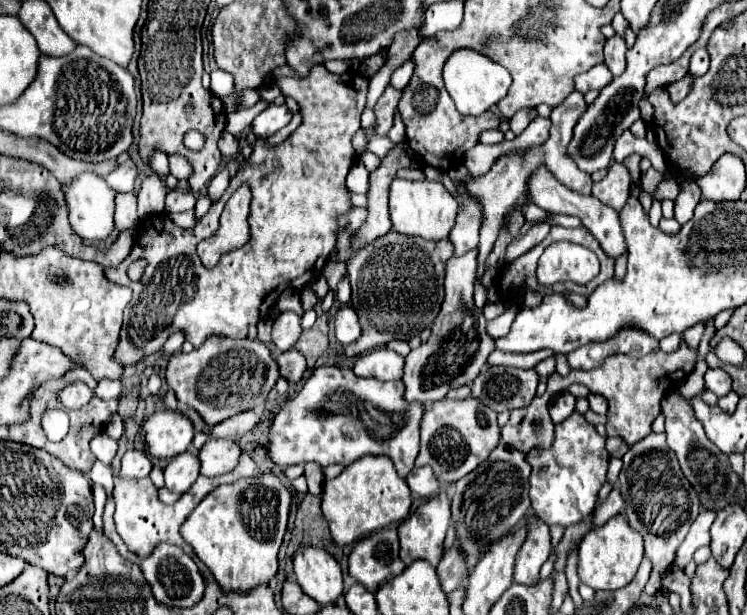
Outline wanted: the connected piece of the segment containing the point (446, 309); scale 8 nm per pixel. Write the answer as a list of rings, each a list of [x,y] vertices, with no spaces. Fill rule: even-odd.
[[[477,250],[463,256],[453,256],[445,268],[445,300],[441,312],[433,324],[433,332],[427,342],[411,350],[405,356],[403,384],[407,402],[421,402],[429,406],[439,398],[445,398],[451,388],[465,386],[475,380],[487,362],[487,354],[495,348],[495,342],[487,338],[485,316],[473,306],[473,288],[477,276]]]

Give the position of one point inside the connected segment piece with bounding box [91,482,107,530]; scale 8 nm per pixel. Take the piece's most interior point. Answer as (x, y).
(99, 495)

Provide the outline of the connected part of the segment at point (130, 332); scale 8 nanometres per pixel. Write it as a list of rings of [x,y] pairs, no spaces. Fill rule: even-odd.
[[[315,64],[311,74],[303,80],[297,78],[277,78],[279,88],[285,96],[291,96],[299,104],[299,112],[303,116],[301,126],[277,148],[265,148],[265,140],[257,140],[251,156],[243,162],[239,172],[231,178],[229,188],[225,190],[223,198],[217,200],[211,210],[195,224],[193,228],[185,230],[175,226],[165,214],[159,218],[151,218],[143,224],[137,244],[133,246],[131,254],[119,264],[117,268],[107,270],[105,278],[109,282],[117,282],[129,286],[133,290],[133,298],[127,304],[125,320],[121,328],[119,340],[119,362],[135,364],[141,358],[161,350],[169,334],[183,330],[185,338],[199,348],[211,336],[225,336],[225,338],[245,338],[247,326],[257,324],[263,316],[271,312],[275,306],[277,296],[285,288],[305,288],[309,282],[321,276],[321,270],[331,256],[337,244],[337,230],[339,230],[339,216],[349,212],[349,194],[345,190],[345,174],[349,172],[351,164],[357,162],[357,152],[351,144],[353,134],[359,130],[359,118],[365,108],[365,94],[369,86],[369,78],[363,76],[359,70],[349,70],[345,74],[331,74],[323,64]],[[241,184],[247,184],[251,190],[251,212],[249,212],[249,230],[251,238],[245,246],[225,252],[213,270],[203,268],[199,256],[195,254],[195,246],[201,240],[211,238],[219,228],[217,212],[223,212],[223,206],[231,198],[231,192],[237,190]],[[143,258],[147,262],[145,274],[135,282],[123,278],[123,268],[127,268],[133,260]]]

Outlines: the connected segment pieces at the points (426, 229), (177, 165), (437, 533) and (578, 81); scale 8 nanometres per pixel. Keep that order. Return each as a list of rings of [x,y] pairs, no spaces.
[[[397,178],[389,188],[389,210],[391,210],[391,222],[395,232],[439,242],[439,240],[447,240],[451,228],[455,226],[457,200],[445,190],[441,182],[433,182],[433,180],[409,182]]]
[[[169,156],[169,172],[171,174],[185,174],[185,180],[189,180],[191,166],[187,166],[187,162],[179,156]]]
[[[439,492],[429,502],[421,504],[407,520],[403,520],[399,526],[399,542],[401,542],[399,556],[403,558],[403,562],[409,566],[411,562],[421,558],[427,560],[431,566],[437,566],[439,560],[443,558],[443,540],[449,520],[451,520],[451,500],[447,492]]]
[[[597,64],[591,70],[575,76],[575,88],[579,92],[587,92],[587,90],[601,90],[603,86],[607,86],[607,82],[611,82],[611,72],[607,70],[605,64]]]

